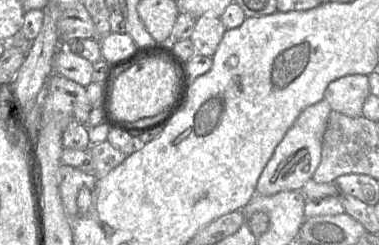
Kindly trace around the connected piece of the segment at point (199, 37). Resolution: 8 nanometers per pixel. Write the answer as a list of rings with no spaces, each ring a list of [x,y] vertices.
[[[218,16],[197,18],[190,37],[197,50],[197,55],[213,57],[225,32],[226,28]]]

